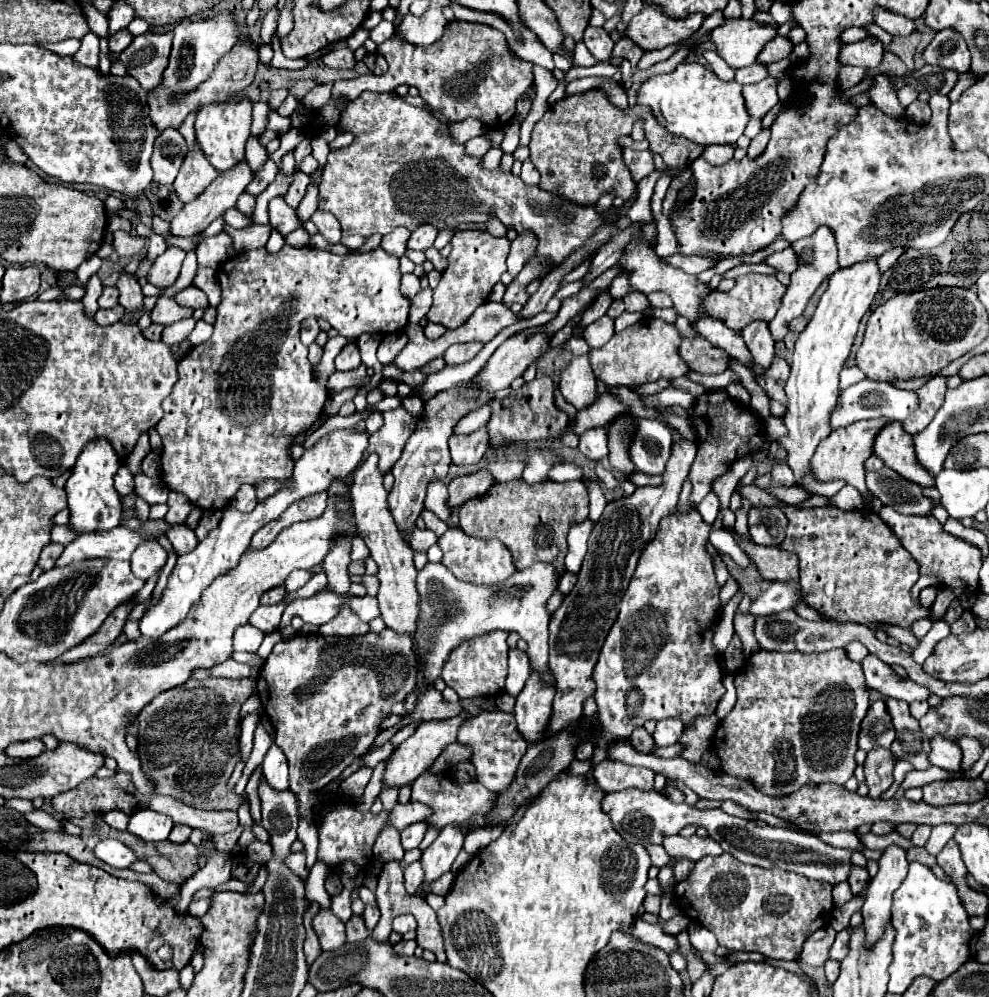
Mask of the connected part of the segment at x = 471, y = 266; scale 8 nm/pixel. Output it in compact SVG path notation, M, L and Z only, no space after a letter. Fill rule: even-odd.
M457 231L451 239L451 255L447 257L449 265L433 291L433 305L427 313L429 321L443 323L447 329L465 323L465 319L487 301L491 287L507 271L505 259L509 255L509 245L511 241L507 237L493 237L487 231Z

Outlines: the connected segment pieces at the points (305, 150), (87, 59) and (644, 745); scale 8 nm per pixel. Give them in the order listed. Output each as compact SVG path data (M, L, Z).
M305 138L294 150L294 157L295 157L295 170L299 171L299 166L301 161L303 160L302 157L306 157L307 155L311 154L312 147L311 147L311 139Z
M89 31L85 35L79 51L73 55L73 59L77 59L79 63L83 63L87 67L99 67L97 55L99 55L99 37L93 31Z
M637 727L637 729L631 733L631 743L633 743L635 747L641 747L641 751L653 751L653 749L655 749L653 737L645 731L645 727Z

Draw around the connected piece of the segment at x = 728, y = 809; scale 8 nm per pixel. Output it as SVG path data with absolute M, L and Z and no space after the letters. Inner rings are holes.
M727 800L723 802L723 804L721 805L721 809L729 815L741 817L743 819L757 819L748 809L745 809L743 806L733 801Z

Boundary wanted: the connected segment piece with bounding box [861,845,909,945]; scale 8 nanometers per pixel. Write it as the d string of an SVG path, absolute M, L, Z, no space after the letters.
M899 845L883 849L883 855L879 857L879 873L871 879L867 899L861 909L869 945L883 935L885 925L891 921L891 895L901 885L901 879L905 879L907 865L909 861L905 849Z

